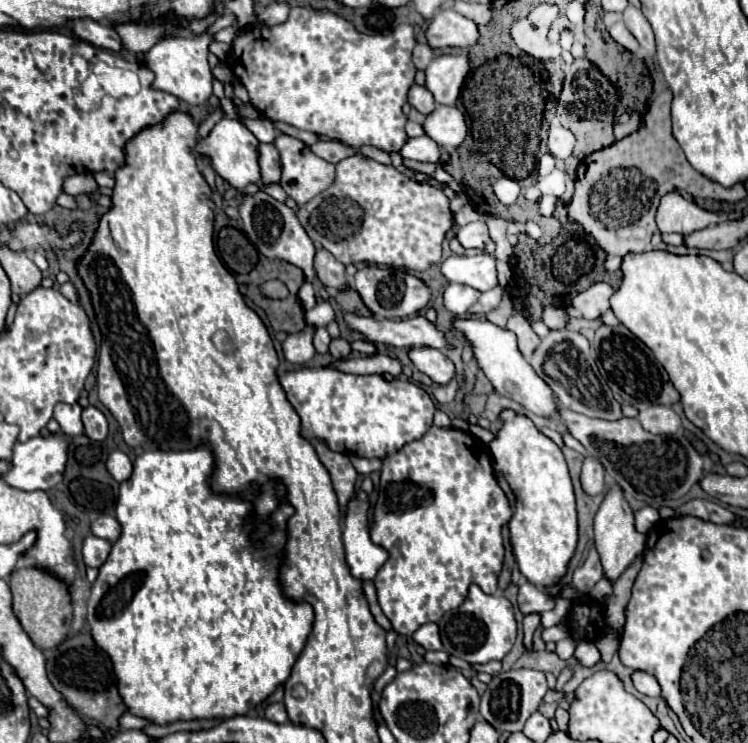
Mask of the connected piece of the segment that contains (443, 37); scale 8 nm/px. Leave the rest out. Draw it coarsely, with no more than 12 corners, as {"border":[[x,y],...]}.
{"border":[[441,10],[427,28],[431,48],[469,48],[477,24]]}

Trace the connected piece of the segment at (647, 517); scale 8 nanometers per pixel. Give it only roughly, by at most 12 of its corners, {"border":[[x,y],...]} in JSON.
{"border":[[651,506],[635,512],[635,526],[647,534],[657,522],[659,512]]}

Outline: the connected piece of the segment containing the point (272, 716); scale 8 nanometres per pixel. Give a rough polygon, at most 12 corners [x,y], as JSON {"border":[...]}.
{"border":[[273,702],[265,718],[279,724],[287,722],[285,704]]}

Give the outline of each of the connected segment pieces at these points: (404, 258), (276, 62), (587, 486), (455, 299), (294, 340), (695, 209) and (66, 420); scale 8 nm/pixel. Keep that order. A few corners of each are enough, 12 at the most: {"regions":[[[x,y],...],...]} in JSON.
{"regions":[[[359,156],[301,206],[345,266],[427,270],[449,198]],[[329,10],[235,38],[269,120],[401,152],[413,26]],[[585,458],[581,484],[591,496],[605,490],[605,468]],[[449,284],[445,308],[455,316],[479,300],[471,286]],[[313,326],[289,334],[283,356],[305,364],[315,356]],[[681,194],[661,198],[661,234],[689,236],[717,222]],[[79,404],[55,406],[55,420],[63,434],[81,436],[83,408]]]}

